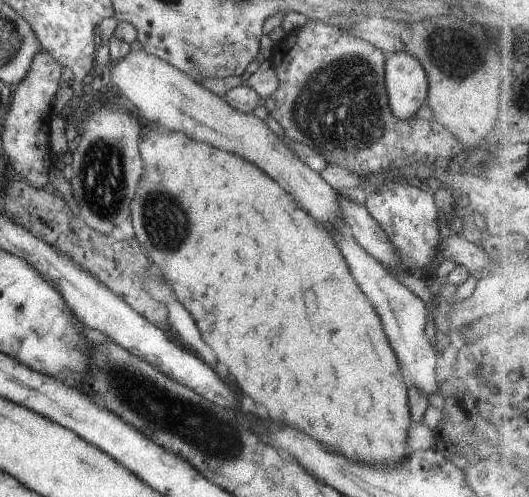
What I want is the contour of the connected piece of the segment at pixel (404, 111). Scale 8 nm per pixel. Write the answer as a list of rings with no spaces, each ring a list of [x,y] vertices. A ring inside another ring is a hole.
[[[399,51],[387,55],[385,65],[385,85],[388,93],[389,104],[394,117],[398,119],[414,119],[418,109],[427,103],[429,83],[423,65],[413,55]]]

